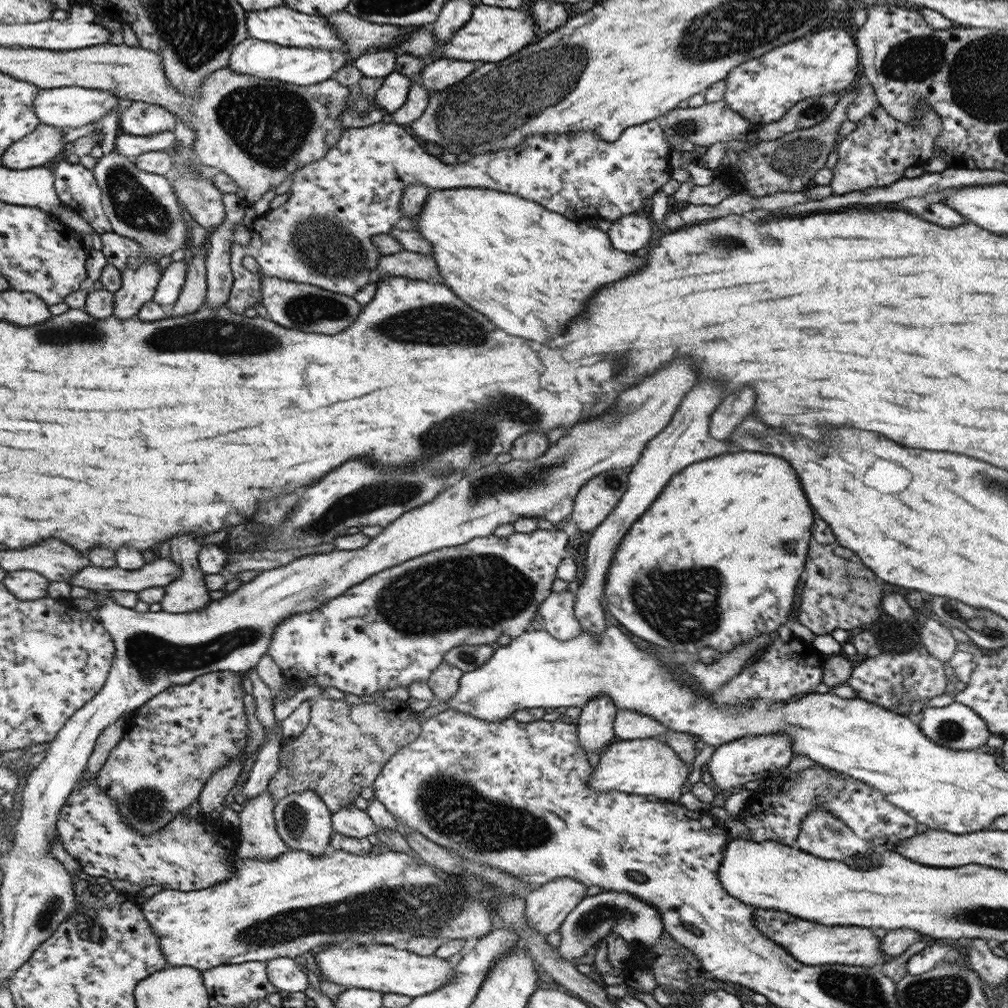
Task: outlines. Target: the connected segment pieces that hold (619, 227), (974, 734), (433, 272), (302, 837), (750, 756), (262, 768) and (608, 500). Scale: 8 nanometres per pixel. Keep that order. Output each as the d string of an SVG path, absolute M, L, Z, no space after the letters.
M649 211L621 216L612 222L608 237L616 250L634 254L645 248L654 234L652 230L653 218Z
M956 701L944 708L924 708L919 726L926 739L956 751L982 749L991 734L978 713Z
M402 250L396 254L382 255L378 260L378 269L394 277L403 276L419 281L444 284L438 265L432 256Z
M308 790L285 796L275 803L273 813L278 834L289 849L306 852L316 858L324 856L335 830L332 830L333 820L330 820L329 808L318 793Z
M786 734L750 735L718 746L707 762L707 770L720 790L743 787L748 782L761 780L777 768L787 767L792 758L792 742Z
M276 734L268 736L268 742L264 744L264 748L258 752L252 770L248 774L249 778L242 794L246 800L254 798L257 794L265 792L268 789L270 779L274 777L276 768L279 767L280 749L282 749L284 738L278 738Z
M626 470L601 472L584 484L576 496L572 520L583 531L594 531L615 510L628 486Z

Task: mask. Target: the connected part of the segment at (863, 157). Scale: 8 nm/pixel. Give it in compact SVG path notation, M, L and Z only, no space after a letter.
M882 105L868 113L850 134L838 140L834 148L838 152L838 161L832 168L833 179L829 184L833 192L843 195L872 187L890 186L904 176L906 169L925 165L936 156L935 142L943 126L941 118L930 105L924 105L919 110L919 122L917 127L913 127L896 120Z

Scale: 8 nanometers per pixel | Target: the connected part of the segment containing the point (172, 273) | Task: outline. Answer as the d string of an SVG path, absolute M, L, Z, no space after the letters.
M187 259L172 262L162 273L159 286L156 288L153 302L158 305L175 304L179 301L183 284L187 280Z

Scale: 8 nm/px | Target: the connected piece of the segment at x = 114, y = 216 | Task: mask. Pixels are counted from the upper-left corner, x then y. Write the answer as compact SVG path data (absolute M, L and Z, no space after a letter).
M116 149L106 156L102 155L92 172L100 187L103 209L112 232L136 240L144 254L154 262L172 255L178 249L187 250L188 228L184 222L186 212L180 205L169 177L144 172L136 166L134 158L124 156Z

